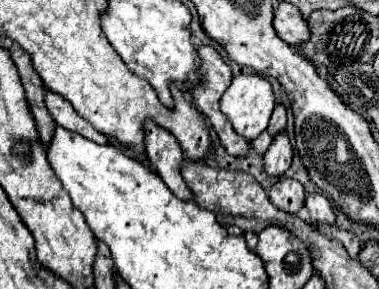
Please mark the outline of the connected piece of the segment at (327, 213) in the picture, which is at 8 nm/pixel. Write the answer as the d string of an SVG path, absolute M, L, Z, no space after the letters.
M310 192L306 196L306 204L304 204L310 212L312 222L326 222L332 224L334 222L334 212L332 212L332 204L328 202L326 196L322 196L320 192Z

